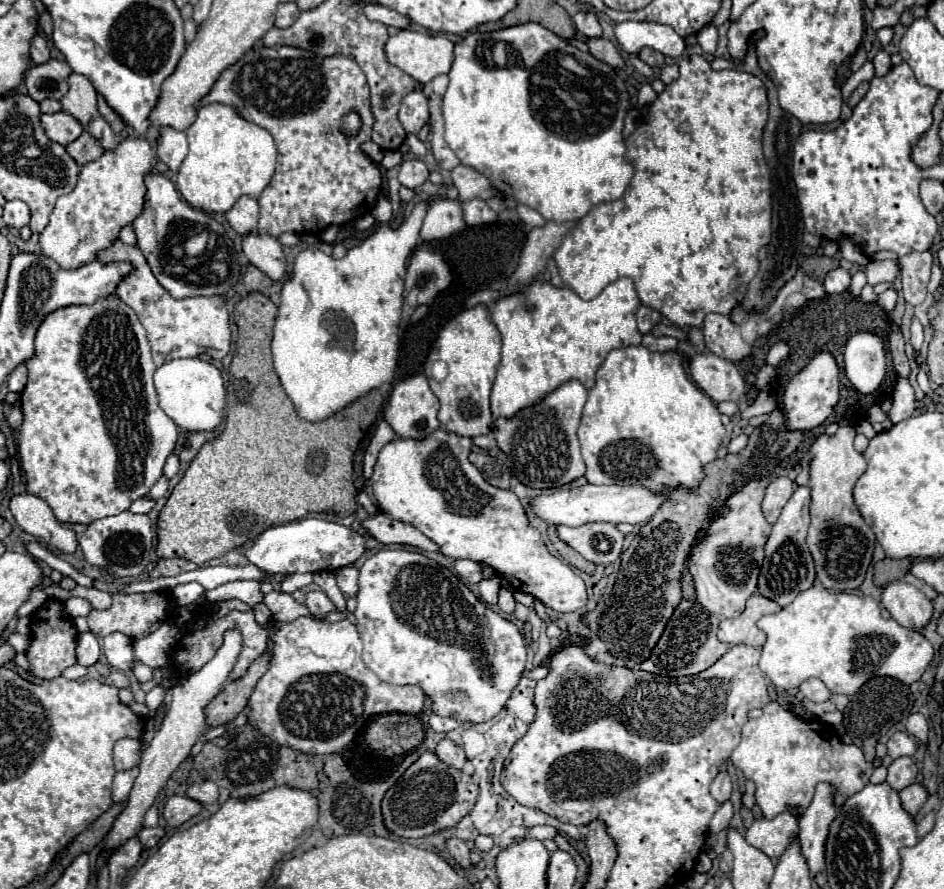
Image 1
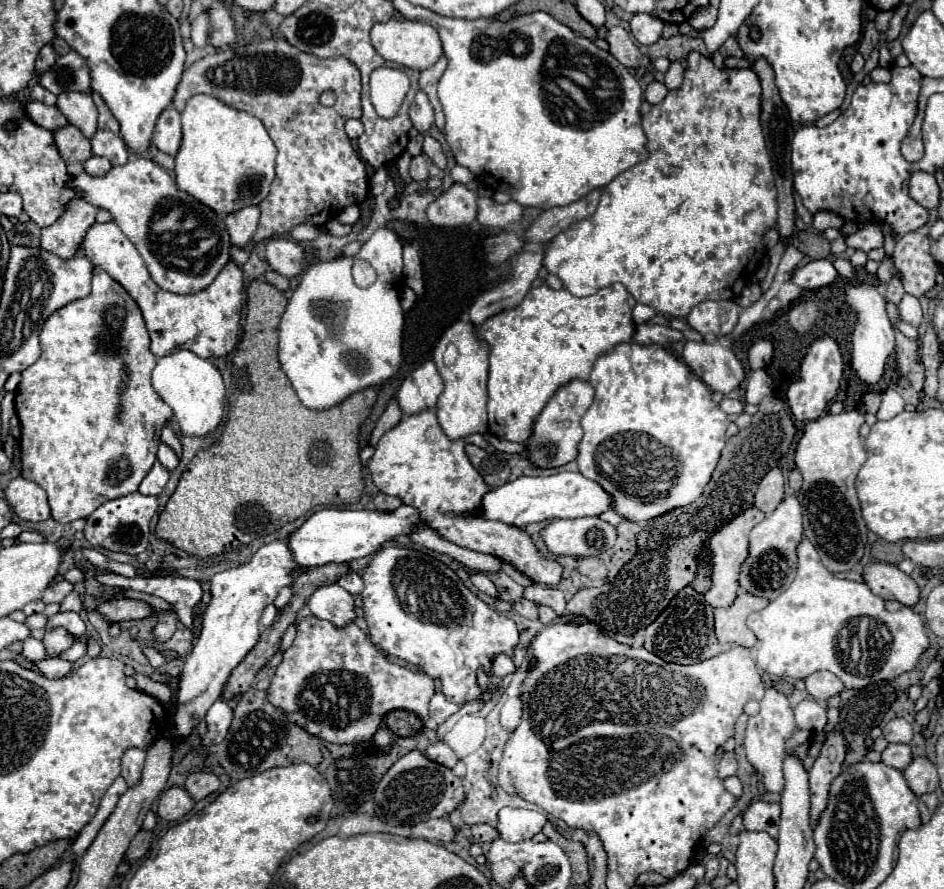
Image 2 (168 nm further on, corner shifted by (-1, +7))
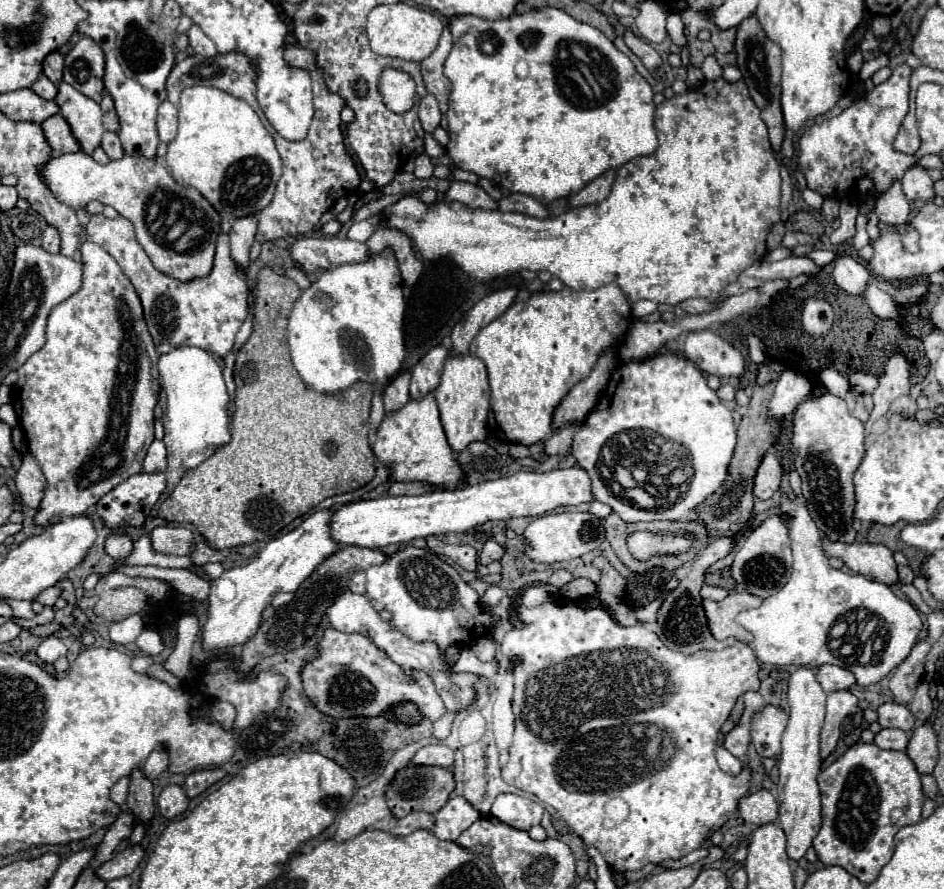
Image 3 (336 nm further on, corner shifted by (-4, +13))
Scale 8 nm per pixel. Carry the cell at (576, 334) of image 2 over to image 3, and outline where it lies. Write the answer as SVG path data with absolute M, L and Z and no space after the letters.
M610 283L610 285L604 285L604 287L598 287L598 289L590 289L590 291L574 291L574 289L568 289L568 287L564 287L562 291L548 291L548 293L534 293L530 299L526 299L526 301L516 301L516 303L512 303L500 317L496 317L488 327L484 327L476 337L474 337L474 341L472 341L472 345L470 345L470 353L474 355L474 357L480 357L482 361L484 361L484 365L486 365L486 369L488 369L488 379L490 379L490 409L488 413L488 424L492 431L500 431L500 437L502 439L506 439L506 441L510 441L510 443L522 443L522 445L526 445L526 447L530 447L530 445L534 445L534 443L538 443L538 441L542 441L542 439L548 439L550 435L552 435L552 415L554 415L554 411L556 411L556 407L560 405L560 401L568 395L568 391L576 385L576 383L580 383L582 379L586 379L588 375L590 375L590 371L592 371L592 367L596 365L596 359L598 359L598 355L604 351L604 349L608 349L608 347L612 347L624 337L626 332L629 329L629 325L631 325L631 305L628 303L628 299L626 299L626 295L620 291L620 287L616 285L616 283Z

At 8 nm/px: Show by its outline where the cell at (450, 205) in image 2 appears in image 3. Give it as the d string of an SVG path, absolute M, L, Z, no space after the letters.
M452 181L446 201L460 201L472 209L496 209L498 203L480 187L464 181Z

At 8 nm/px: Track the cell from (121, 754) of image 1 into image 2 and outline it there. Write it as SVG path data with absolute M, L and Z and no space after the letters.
M127 749L123 753L123 759L121 759L121 775L125 777L125 781L127 781L129 787L133 787L139 781L143 763L145 763L145 751L143 749Z

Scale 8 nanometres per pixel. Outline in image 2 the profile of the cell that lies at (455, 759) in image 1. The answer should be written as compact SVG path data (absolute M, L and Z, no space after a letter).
M437 741L437 743L429 745L427 751L425 751L425 755L427 755L429 759L433 759L433 761L445 765L445 767L449 767L449 769L453 769L455 763L459 761L457 755L455 755L455 751L453 751L447 743L443 743L443 741Z

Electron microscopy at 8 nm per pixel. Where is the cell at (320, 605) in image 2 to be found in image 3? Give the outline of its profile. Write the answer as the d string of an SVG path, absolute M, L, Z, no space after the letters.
M346 591L346 593L342 593L330 605L330 609L326 611L326 617L332 623L332 627L342 631L342 633L362 633L362 635L366 635L380 651L386 653L388 659L398 663L406 671L406 675L412 675L412 671L424 671L426 675L430 675L430 679L434 681L436 691L444 699L448 711L454 711L454 713L462 711L462 709L470 707L472 701L476 699L474 685L480 679L480 675L474 675L474 673L454 673L452 665L444 657L444 651L440 651L440 647L436 643L432 643L432 641L424 641L424 643L412 641L408 635L398 631L390 621L384 621L378 615L378 611L372 607L368 597Z

